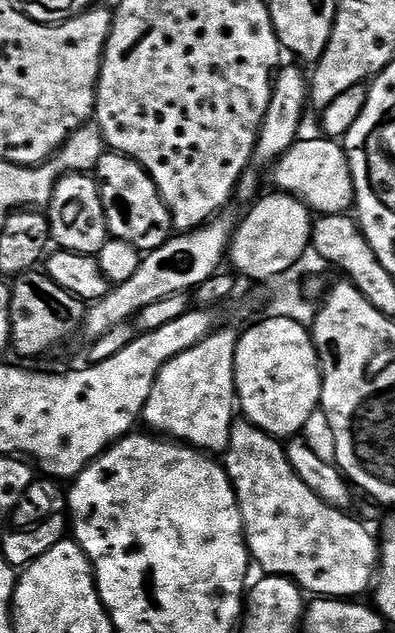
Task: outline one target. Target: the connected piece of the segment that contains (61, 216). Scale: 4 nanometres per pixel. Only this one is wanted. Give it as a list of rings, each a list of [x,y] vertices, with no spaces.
[[[88,173],[63,175],[54,185],[52,199],[46,205],[46,216],[51,231],[51,242],[59,250],[96,256],[110,238],[106,213],[102,209],[100,186]]]

